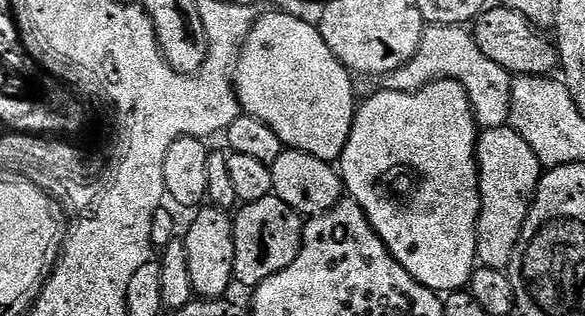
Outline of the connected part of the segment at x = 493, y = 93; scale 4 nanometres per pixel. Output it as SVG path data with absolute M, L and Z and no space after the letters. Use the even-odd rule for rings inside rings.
M427 25L423 28L423 36L419 42L419 48L414 57L403 67L392 71L389 76L389 87L392 91L420 91L425 85L429 85L438 79L455 79L465 89L465 93L475 112L475 121L480 128L505 127L511 118L511 81L512 74L506 71L497 61L489 61L481 49L477 49L474 34L463 25Z

